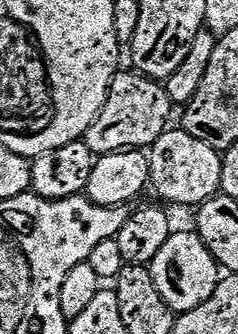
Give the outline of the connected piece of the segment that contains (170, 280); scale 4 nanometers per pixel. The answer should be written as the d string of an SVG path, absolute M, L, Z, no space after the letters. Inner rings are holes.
M177 229L150 264L154 282L158 284L162 298L177 315L198 308L203 302L210 300L222 277L222 267L210 248L200 239L199 234L188 230Z

